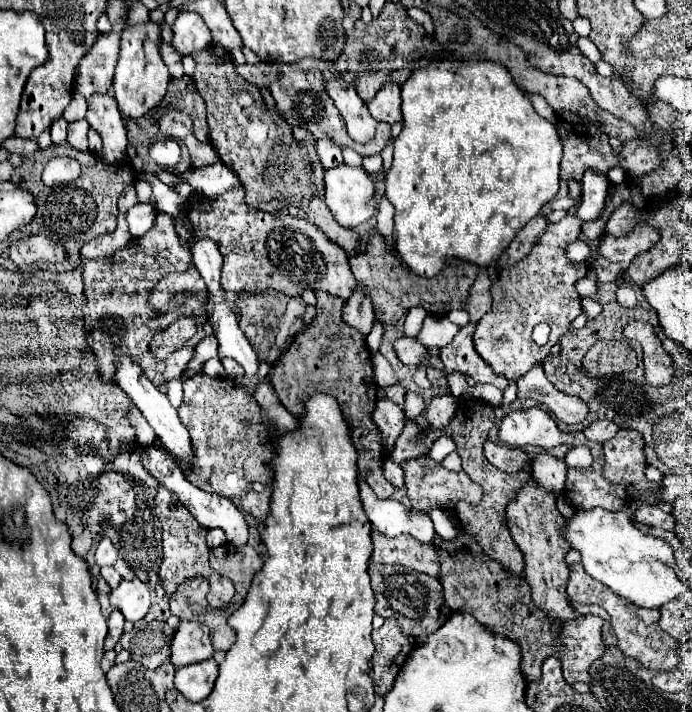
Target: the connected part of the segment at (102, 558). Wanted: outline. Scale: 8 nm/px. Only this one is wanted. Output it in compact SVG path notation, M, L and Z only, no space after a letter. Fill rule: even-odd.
M104 536L104 538L100 540L100 544L98 544L98 548L96 548L96 554L94 554L96 564L98 564L98 566L114 566L116 556L118 556L118 552L116 552L116 548L112 546L110 538Z

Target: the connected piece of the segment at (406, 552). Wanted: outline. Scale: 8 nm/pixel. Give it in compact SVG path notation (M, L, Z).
M376 530L372 540L374 540L372 562L400 564L414 572L424 572L432 578L440 578L440 560L434 546L424 546L408 534L402 534L398 538L386 538Z

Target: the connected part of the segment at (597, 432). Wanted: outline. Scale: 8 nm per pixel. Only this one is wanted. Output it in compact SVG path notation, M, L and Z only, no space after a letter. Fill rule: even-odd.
M596 420L592 422L586 430L584 430L584 436L586 440L594 440L594 442L600 442L604 444L606 440L610 440L614 434L618 432L618 426L610 420Z

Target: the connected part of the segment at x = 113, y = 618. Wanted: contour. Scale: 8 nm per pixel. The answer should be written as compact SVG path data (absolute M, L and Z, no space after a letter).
M114 610L108 616L108 636L106 636L106 642L104 642L106 650L114 650L114 646L118 644L120 636L122 636L122 628L124 628L124 616L122 616L122 612Z

